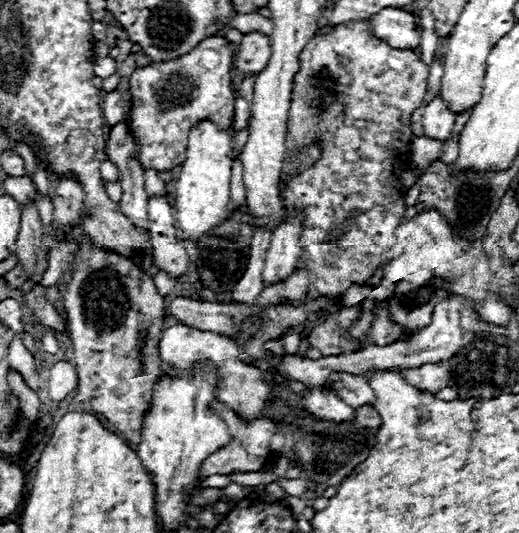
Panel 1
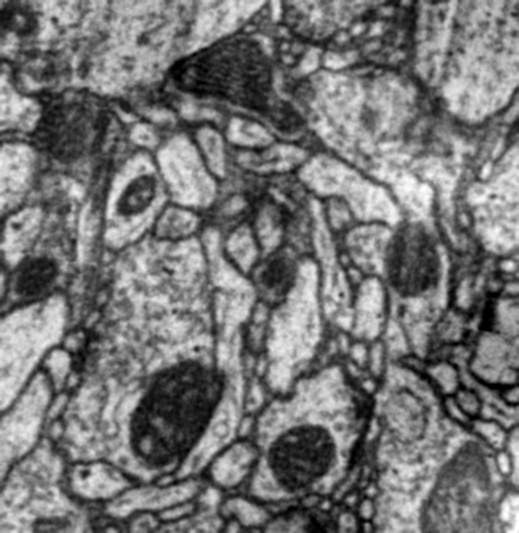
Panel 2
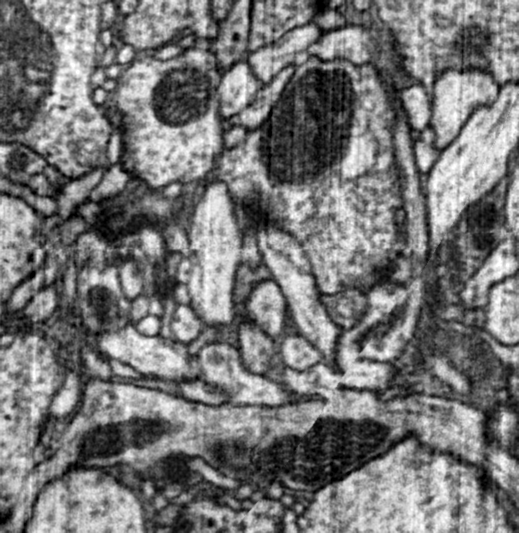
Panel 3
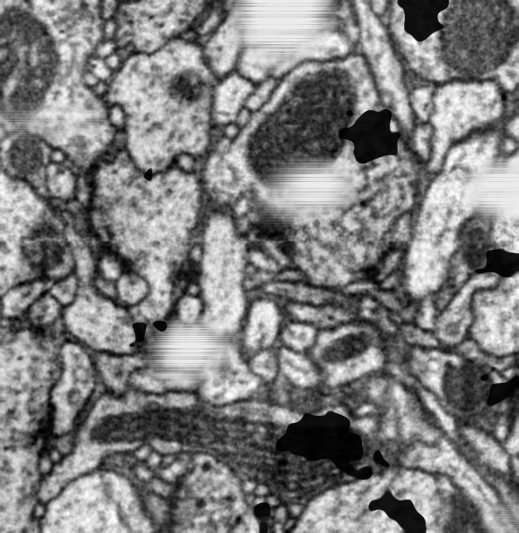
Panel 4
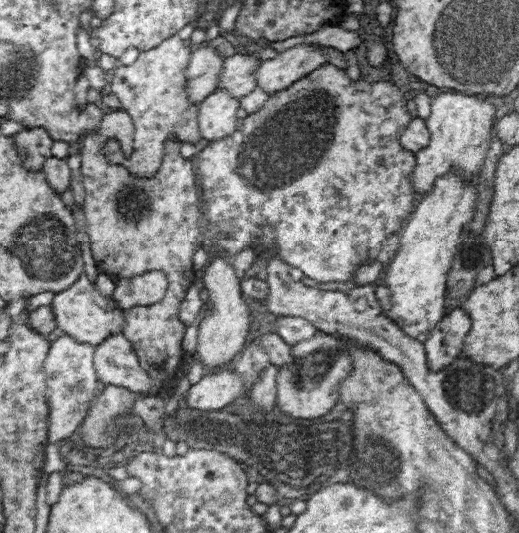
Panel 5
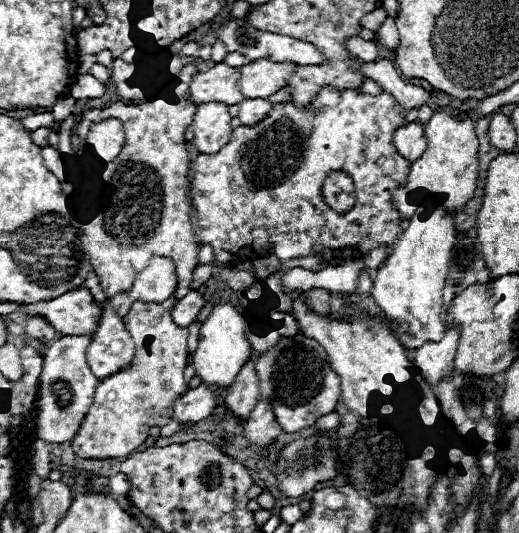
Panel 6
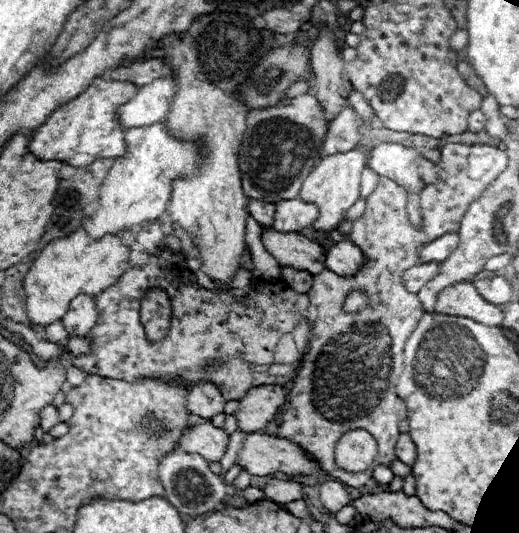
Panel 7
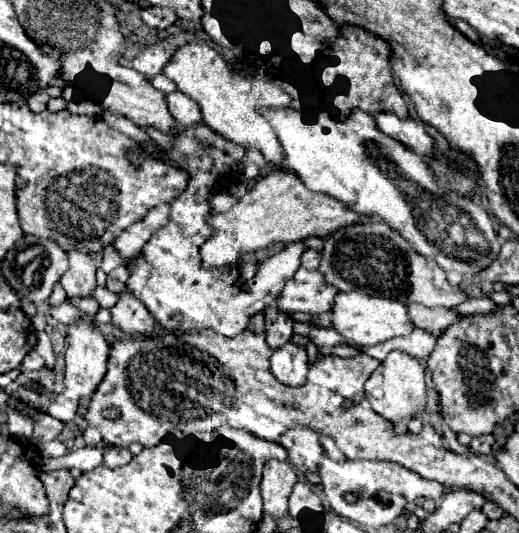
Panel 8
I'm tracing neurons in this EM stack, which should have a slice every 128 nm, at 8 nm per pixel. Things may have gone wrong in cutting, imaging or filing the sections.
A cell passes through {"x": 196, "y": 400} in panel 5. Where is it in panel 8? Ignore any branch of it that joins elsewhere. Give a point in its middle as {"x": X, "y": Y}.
{"x": 396, "y": 389}

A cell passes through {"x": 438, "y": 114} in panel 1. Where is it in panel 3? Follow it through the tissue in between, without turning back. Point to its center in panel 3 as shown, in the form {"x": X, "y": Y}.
{"x": 426, "y": 153}

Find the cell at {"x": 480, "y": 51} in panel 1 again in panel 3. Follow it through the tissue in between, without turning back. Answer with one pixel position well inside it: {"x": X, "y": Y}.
{"x": 458, "y": 92}

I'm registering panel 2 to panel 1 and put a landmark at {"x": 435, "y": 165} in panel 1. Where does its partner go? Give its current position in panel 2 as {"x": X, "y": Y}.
{"x": 58, "y": 340}

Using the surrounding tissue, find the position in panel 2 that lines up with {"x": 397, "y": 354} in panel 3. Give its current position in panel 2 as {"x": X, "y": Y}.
{"x": 145, "y": 150}

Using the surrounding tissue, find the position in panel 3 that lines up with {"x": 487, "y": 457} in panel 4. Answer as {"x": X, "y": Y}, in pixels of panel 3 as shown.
{"x": 492, "y": 449}

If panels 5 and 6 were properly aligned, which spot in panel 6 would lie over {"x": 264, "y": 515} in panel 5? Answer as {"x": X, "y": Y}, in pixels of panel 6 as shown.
{"x": 264, "y": 515}

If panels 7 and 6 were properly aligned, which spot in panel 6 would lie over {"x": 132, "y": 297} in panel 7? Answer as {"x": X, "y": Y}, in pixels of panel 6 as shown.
{"x": 365, "y": 189}

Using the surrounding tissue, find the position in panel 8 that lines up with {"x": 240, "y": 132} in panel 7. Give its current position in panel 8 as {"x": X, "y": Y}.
{"x": 385, "y": 213}

